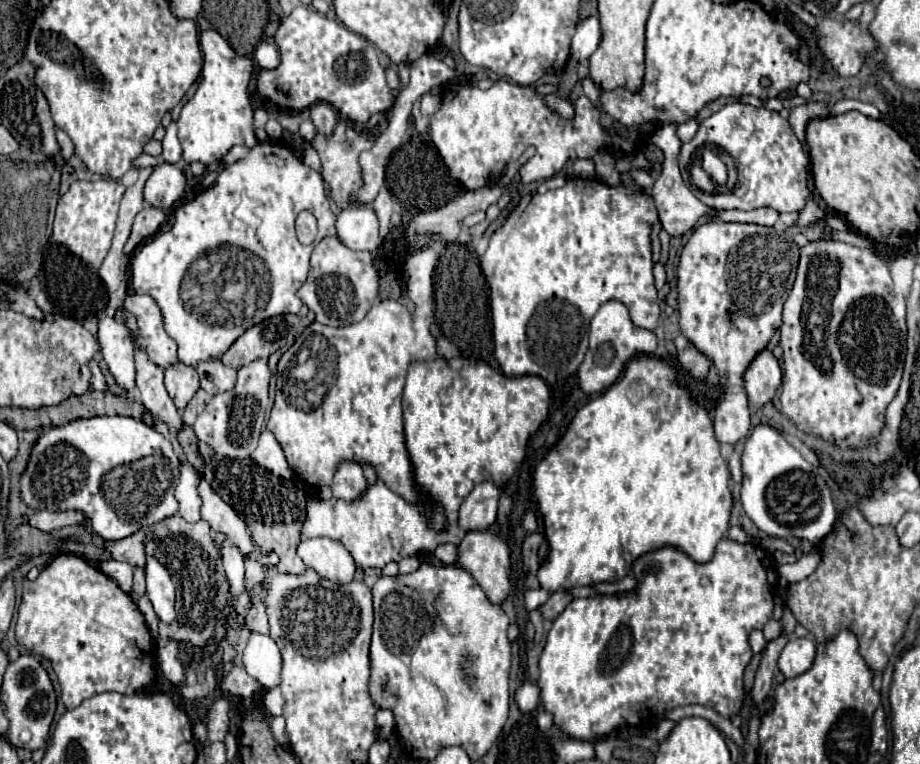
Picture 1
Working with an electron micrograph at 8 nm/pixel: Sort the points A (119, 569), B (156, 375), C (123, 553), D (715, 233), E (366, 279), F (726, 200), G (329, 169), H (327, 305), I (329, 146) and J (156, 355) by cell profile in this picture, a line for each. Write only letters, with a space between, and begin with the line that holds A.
A
B
C
D
E H
F
G I
J

